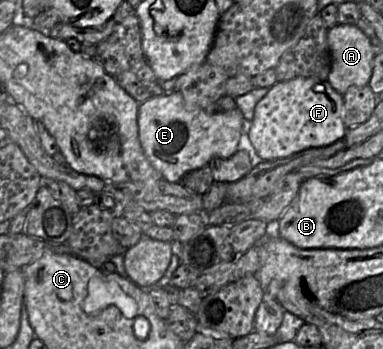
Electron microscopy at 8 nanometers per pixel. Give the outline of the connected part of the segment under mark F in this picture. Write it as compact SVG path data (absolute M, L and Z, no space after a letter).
M296 77L269 88L255 106L247 134L259 159L272 161L306 149L331 145L342 140L347 129L343 122L343 96L328 80Z

